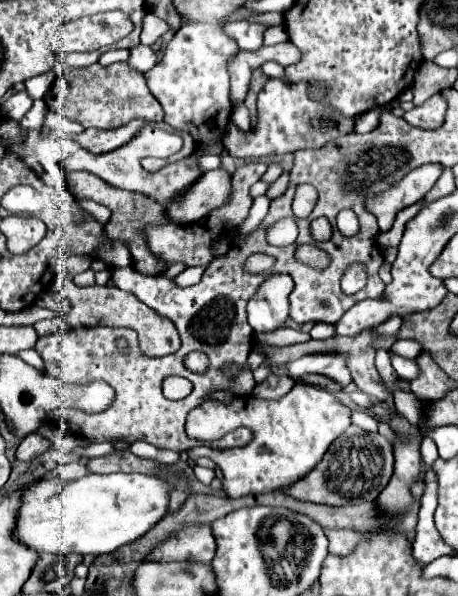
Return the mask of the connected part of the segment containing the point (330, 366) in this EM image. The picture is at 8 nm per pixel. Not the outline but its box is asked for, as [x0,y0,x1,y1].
[288,353,352,385]

